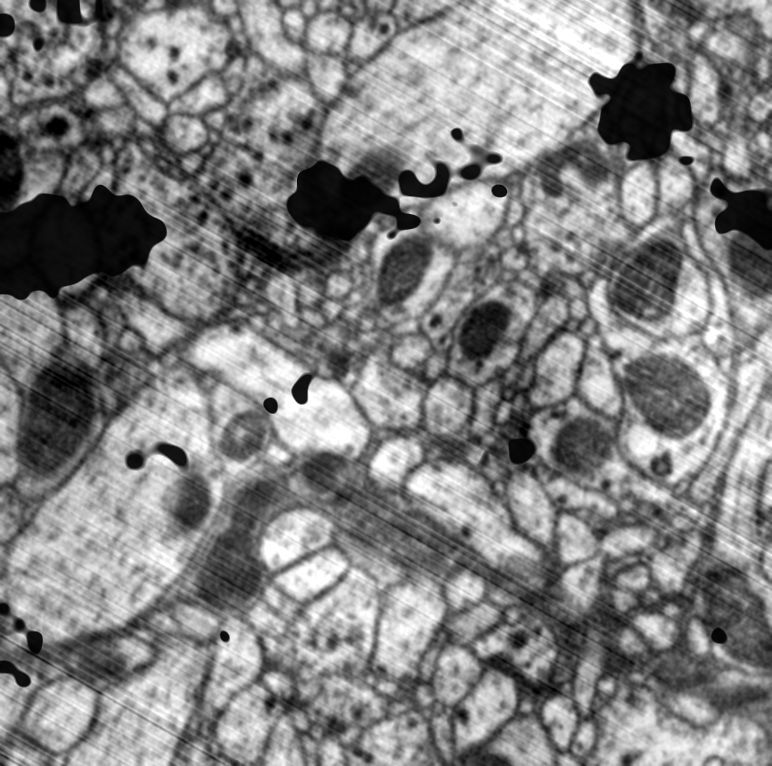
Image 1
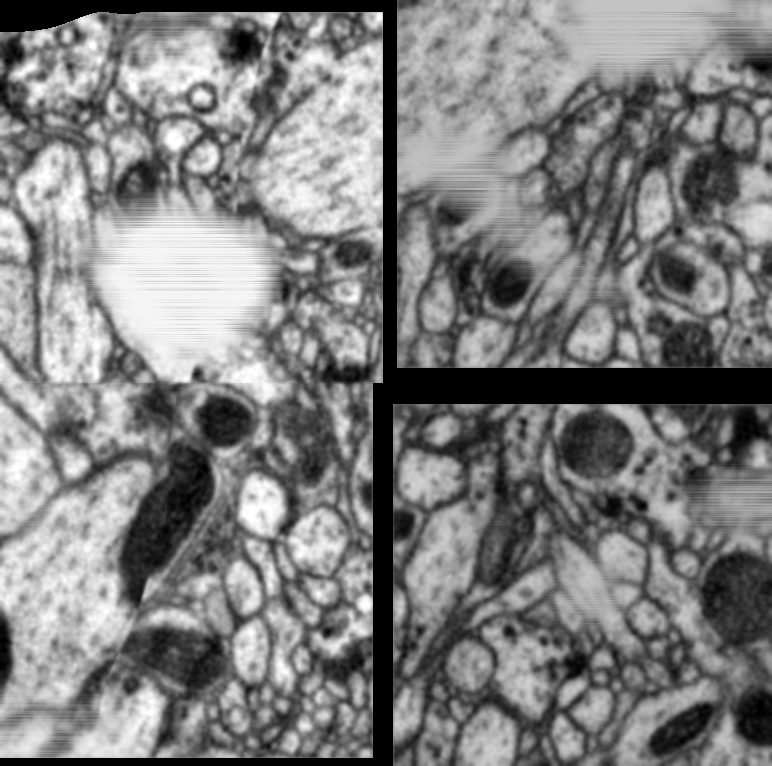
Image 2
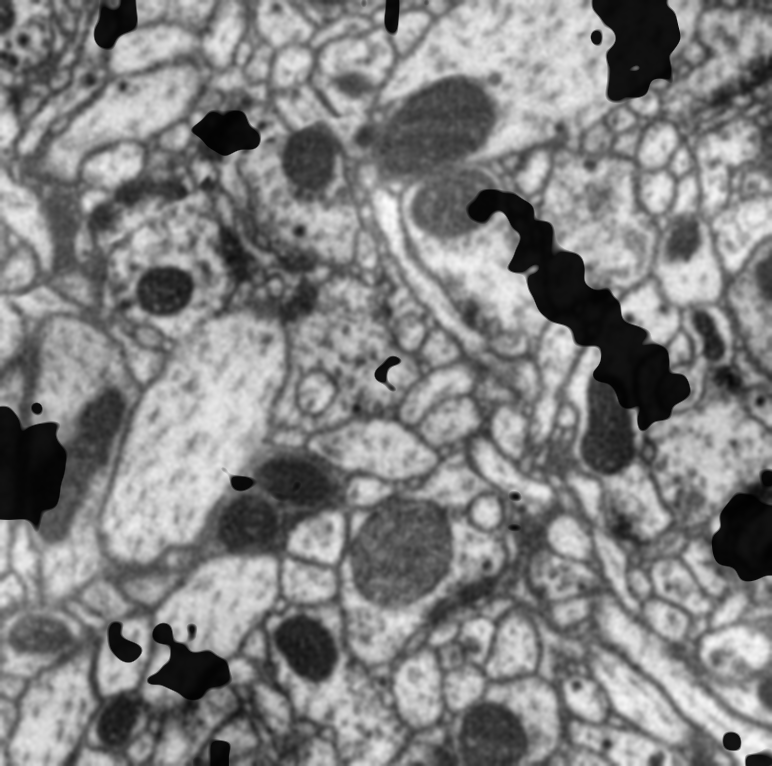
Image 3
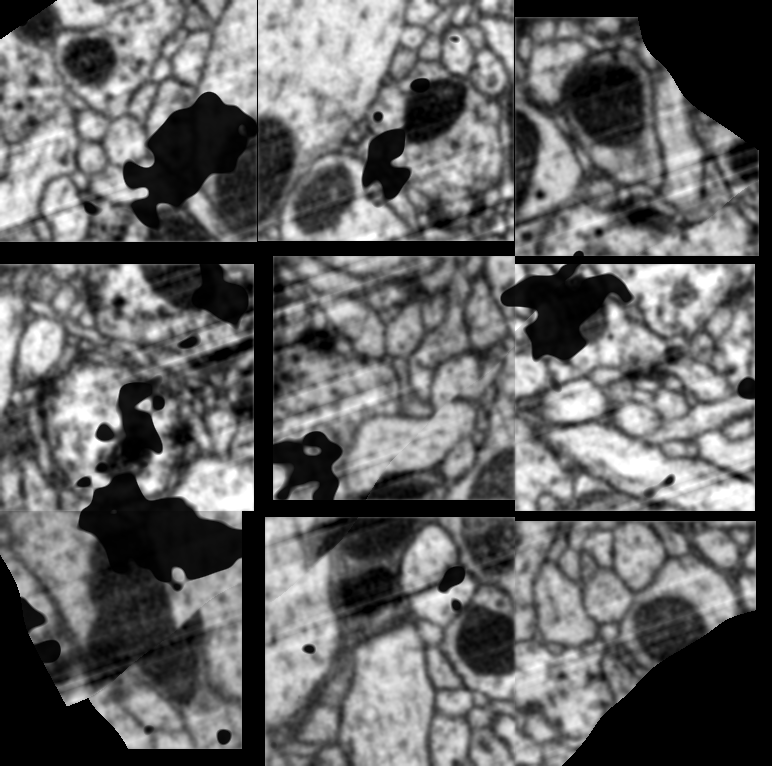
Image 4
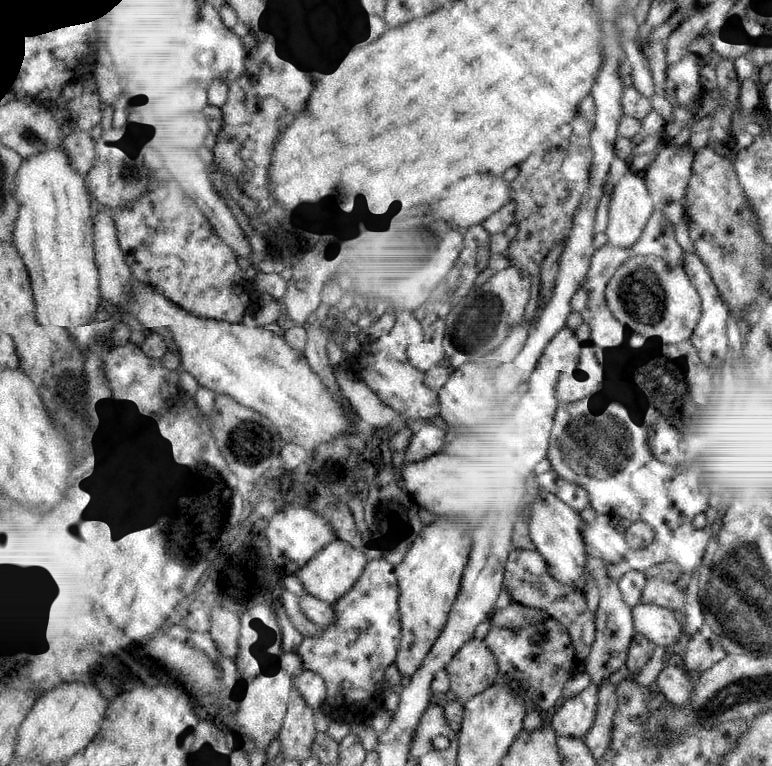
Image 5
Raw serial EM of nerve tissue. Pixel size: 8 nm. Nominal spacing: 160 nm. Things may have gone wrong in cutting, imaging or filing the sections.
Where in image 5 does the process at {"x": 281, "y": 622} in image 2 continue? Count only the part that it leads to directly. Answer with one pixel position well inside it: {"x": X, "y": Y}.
{"x": 298, "y": 737}

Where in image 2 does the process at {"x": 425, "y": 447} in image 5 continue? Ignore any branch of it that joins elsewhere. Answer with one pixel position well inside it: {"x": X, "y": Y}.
{"x": 440, "y": 432}

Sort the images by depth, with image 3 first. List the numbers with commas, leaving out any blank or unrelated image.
3, 4, 1, 5, 2

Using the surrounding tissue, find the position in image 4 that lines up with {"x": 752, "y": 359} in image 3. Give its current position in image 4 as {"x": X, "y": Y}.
{"x": 642, "y": 193}

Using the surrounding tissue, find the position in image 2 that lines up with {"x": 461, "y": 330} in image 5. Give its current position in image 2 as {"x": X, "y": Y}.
{"x": 488, "y": 297}

